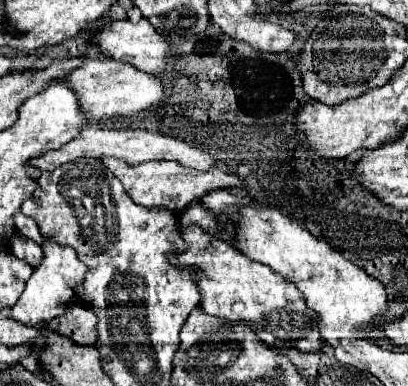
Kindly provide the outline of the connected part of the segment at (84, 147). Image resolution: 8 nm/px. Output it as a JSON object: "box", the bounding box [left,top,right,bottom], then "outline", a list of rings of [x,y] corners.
{"box":[31,124,221,172],"outline":[[[87,124],[81,130],[81,136],[77,136],[75,140],[71,140],[69,144],[65,144],[59,150],[49,150],[43,156],[35,158],[31,164],[37,166],[39,170],[49,170],[53,172],[57,166],[77,160],[77,158],[105,158],[105,156],[113,156],[113,158],[121,158],[127,164],[141,164],[141,162],[149,162],[149,160],[177,160],[181,164],[185,164],[187,168],[195,168],[195,170],[207,170],[211,164],[221,164],[221,160],[209,156],[207,152],[193,148],[177,138],[169,138],[169,136],[161,136],[161,134],[153,134],[153,132],[143,132],[143,130],[103,130],[97,126]]]}

